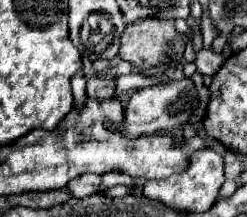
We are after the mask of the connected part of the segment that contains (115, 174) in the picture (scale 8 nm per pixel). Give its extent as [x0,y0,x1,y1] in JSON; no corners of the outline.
[102,171,136,187]

